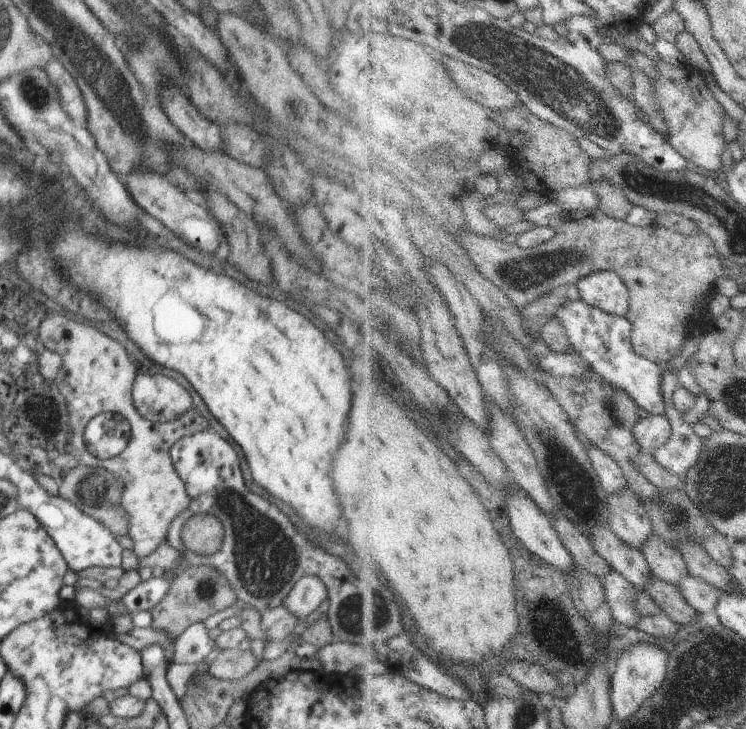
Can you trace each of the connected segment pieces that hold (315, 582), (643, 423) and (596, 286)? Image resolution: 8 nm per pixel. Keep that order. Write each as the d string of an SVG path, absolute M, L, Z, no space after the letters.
M306 574L292 586L286 598L286 608L296 616L299 625L328 600L323 579Z
M648 415L641 418L636 425L636 440L641 445L641 450L654 452L663 447L673 435L673 422L664 415Z
M614 271L596 272L582 278L580 295L606 312L627 317L631 311L632 291L622 275Z

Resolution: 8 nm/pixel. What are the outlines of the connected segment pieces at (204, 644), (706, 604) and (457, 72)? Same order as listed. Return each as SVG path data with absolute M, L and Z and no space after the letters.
M203 622L188 627L177 639L178 647L170 661L178 664L205 665L205 661L212 652L209 647L210 639Z
M692 574L682 578L679 588L682 594L686 596L686 600L702 615L714 611L718 606L718 602L720 602L720 598L722 598L717 586Z
M454 56L446 58L446 64L454 80L472 100L496 111L508 110L522 103L518 92L510 88L497 74L478 68L474 64L462 62Z

